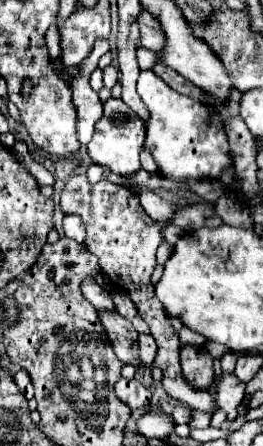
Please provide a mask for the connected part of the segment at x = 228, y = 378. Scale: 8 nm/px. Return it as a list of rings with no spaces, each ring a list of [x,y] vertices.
[[[222,373],[222,379],[218,383],[218,409],[228,413],[228,421],[234,421],[238,417],[236,409],[244,399],[244,387],[246,385],[242,385],[242,381],[238,381],[232,373]]]

